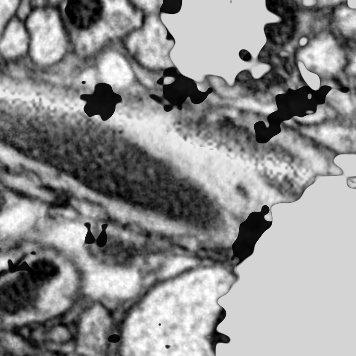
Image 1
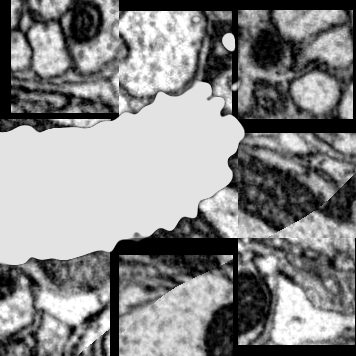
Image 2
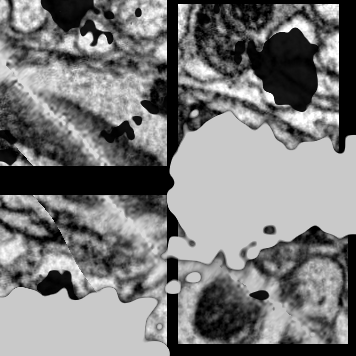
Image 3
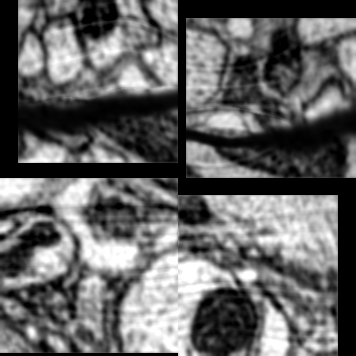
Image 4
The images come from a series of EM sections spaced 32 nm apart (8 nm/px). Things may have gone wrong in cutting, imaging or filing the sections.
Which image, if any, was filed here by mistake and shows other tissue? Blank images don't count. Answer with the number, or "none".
none

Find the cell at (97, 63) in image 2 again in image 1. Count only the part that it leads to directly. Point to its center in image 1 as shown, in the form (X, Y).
(97, 13)

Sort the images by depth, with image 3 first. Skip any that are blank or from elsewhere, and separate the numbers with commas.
3, 1, 4, 2

